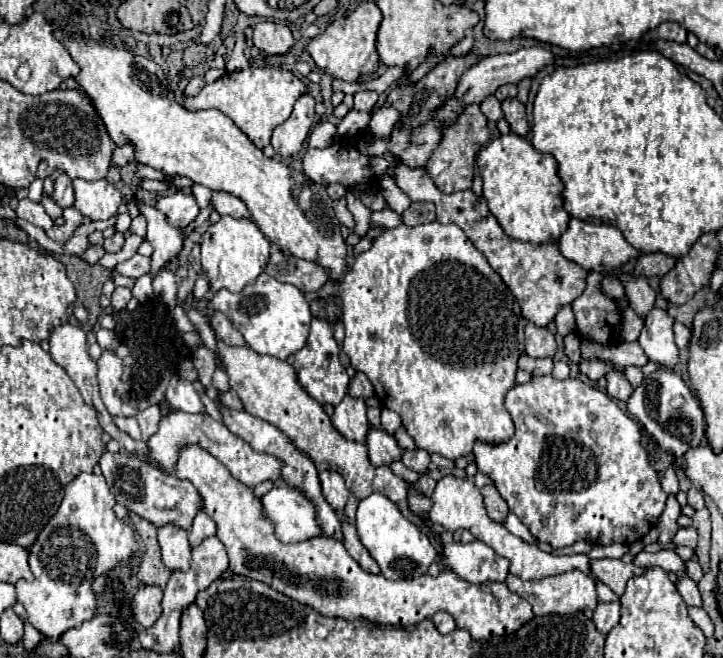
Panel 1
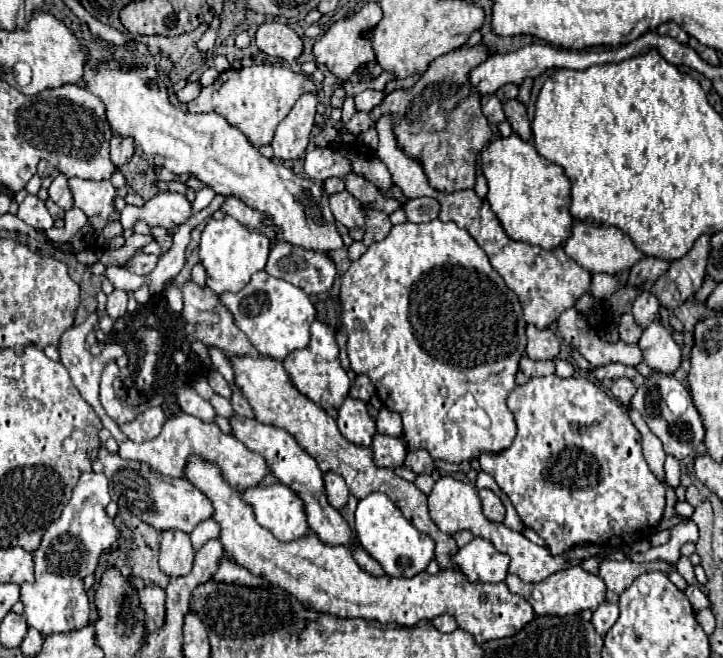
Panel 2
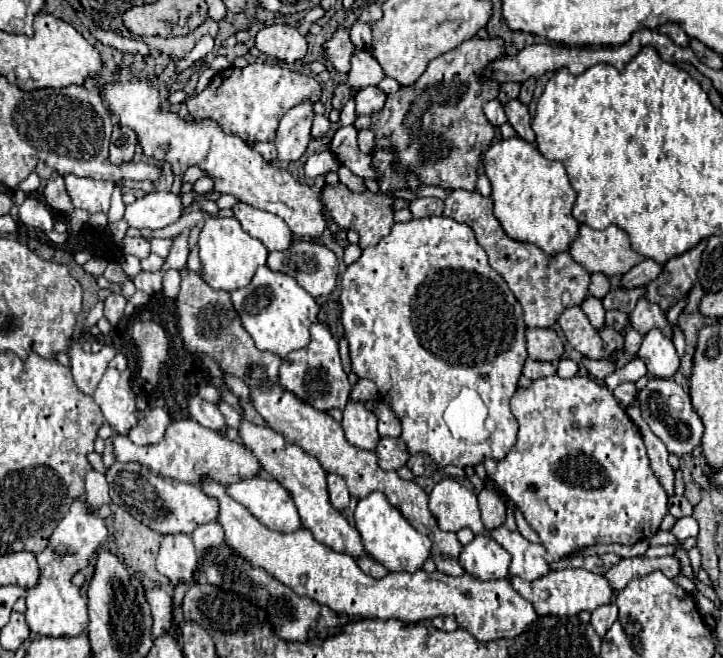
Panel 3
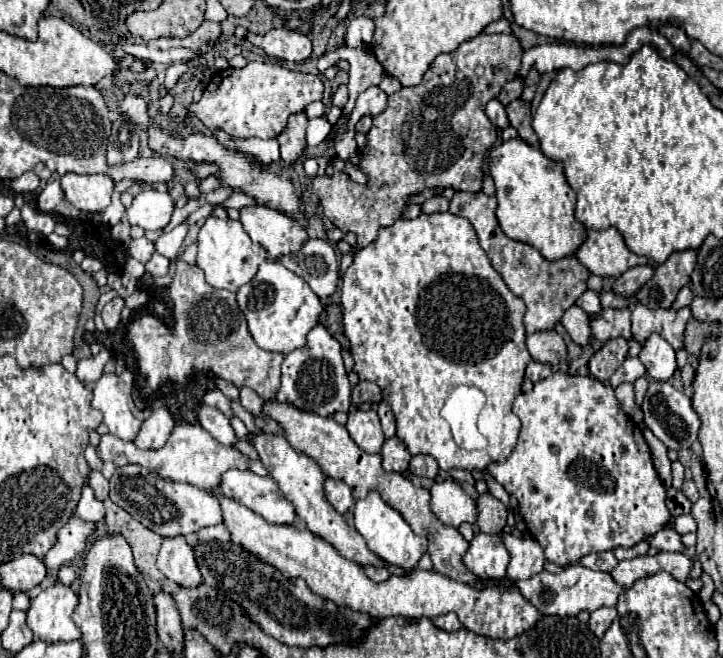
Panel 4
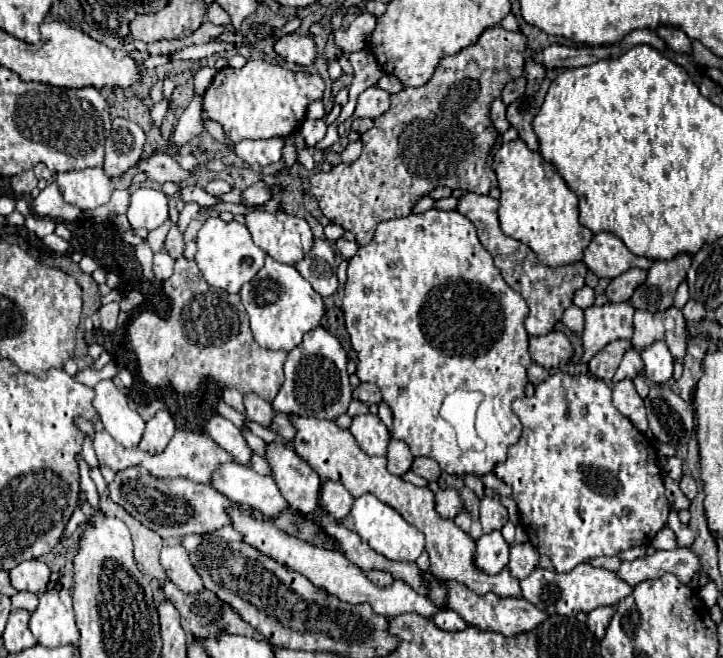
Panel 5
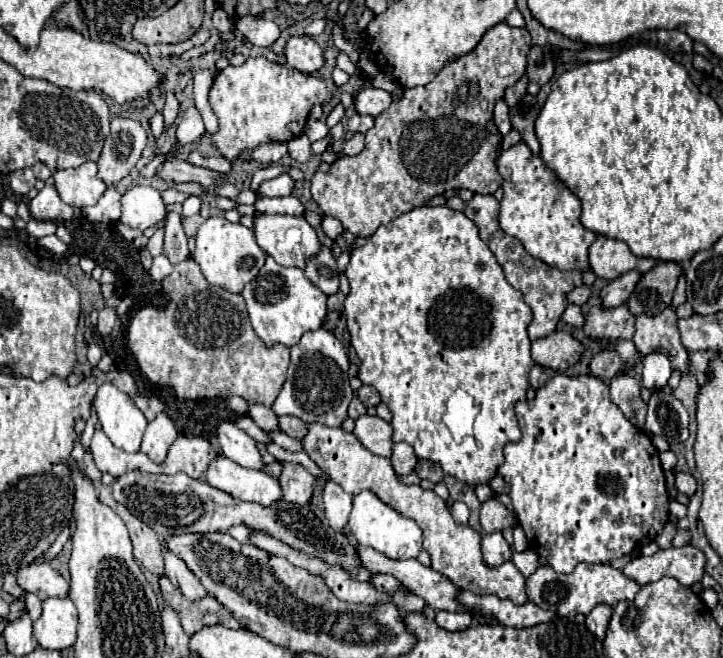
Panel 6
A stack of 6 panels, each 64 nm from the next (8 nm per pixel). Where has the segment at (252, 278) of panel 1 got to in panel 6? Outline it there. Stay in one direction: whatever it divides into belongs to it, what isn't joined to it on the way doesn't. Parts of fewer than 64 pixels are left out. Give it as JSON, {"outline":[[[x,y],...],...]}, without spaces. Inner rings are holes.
{"outline":[[[210,216],[196,234],[196,250],[192,258],[202,268],[202,274],[208,280],[208,284],[236,294],[242,292],[244,284],[248,284],[258,274],[258,270],[264,266],[266,254],[256,244],[254,232],[250,228],[242,224],[232,224],[226,218]]]}

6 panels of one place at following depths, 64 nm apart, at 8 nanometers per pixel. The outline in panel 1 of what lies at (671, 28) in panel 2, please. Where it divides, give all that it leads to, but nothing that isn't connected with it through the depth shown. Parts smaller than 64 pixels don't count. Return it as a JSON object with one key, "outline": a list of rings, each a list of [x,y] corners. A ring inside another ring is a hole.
{"outline":[[[664,22],[664,24],[660,24],[658,26],[658,34],[660,34],[660,38],[672,40],[672,42],[678,42],[678,44],[684,44],[686,36],[688,36],[688,32],[680,24],[676,24],[676,22]]]}

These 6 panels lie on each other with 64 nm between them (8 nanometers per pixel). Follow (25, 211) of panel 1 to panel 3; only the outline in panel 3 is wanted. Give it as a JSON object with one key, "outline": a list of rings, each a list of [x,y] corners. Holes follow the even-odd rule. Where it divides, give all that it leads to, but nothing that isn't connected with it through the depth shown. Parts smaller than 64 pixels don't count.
{"outline":[[[26,198],[24,204],[20,206],[20,222],[26,224],[28,228],[38,228],[44,234],[48,234],[54,226],[52,220],[54,218],[52,218],[50,210],[46,208],[46,204],[42,204],[36,198]]]}

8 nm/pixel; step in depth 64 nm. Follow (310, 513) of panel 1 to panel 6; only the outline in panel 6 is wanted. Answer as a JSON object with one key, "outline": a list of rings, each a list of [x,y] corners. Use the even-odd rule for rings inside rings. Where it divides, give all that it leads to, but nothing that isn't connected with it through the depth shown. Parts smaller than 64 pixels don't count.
{"outline":[[[218,454],[212,460],[212,464],[204,472],[204,480],[238,500],[258,502],[262,506],[270,506],[282,496],[280,484],[272,476],[244,468],[224,454]]]}

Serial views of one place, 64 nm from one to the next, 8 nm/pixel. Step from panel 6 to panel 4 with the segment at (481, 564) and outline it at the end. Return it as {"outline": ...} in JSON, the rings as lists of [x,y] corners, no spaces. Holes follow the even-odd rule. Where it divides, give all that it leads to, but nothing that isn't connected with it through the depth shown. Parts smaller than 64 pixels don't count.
{"outline":[[[268,400],[264,406],[264,414],[278,420],[284,430],[286,430],[286,440],[290,442],[292,448],[296,448],[298,452],[304,452],[308,458],[316,460],[316,464],[320,466],[320,470],[324,472],[326,478],[334,478],[334,480],[342,480],[346,482],[346,486],[352,490],[354,498],[364,498],[370,490],[376,490],[382,500],[386,504],[390,504],[392,508],[396,508],[404,520],[412,526],[412,530],[416,534],[424,534],[428,538],[428,554],[432,558],[434,564],[434,572],[444,574],[452,580],[470,584],[474,588],[484,588],[486,584],[498,584],[502,588],[516,588],[516,582],[502,578],[502,580],[480,580],[474,572],[470,572],[464,564],[464,554],[468,552],[470,544],[468,540],[464,540],[464,536],[452,528],[442,524],[434,512],[430,510],[430,490],[424,488],[416,488],[408,478],[404,478],[402,474],[396,472],[384,472],[382,468],[382,456],[378,454],[366,454],[364,450],[360,450],[356,446],[356,442],[348,436],[348,430],[344,426],[340,426],[338,422],[334,422],[334,418],[320,418],[318,414],[312,412],[304,412],[298,410],[290,404],[280,404],[276,400]]]}

